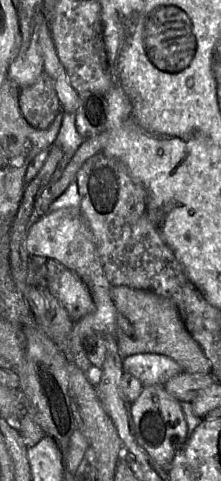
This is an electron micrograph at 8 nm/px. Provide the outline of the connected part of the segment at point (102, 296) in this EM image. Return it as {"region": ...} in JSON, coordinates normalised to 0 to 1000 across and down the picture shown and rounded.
{"region":[[[271,435],[208,441],[136,468],[113,495],[113,516],[140,532],[231,536],[281,547],[344,568],[412,607],[430,632],[425,647],[344,667],[321,699],[267,715],[303,748],[326,751],[376,773],[389,773],[416,757],[371,721],[376,705],[425,692],[525,699],[529,649],[502,620],[507,593],[471,568],[421,486],[353,435]]]}

